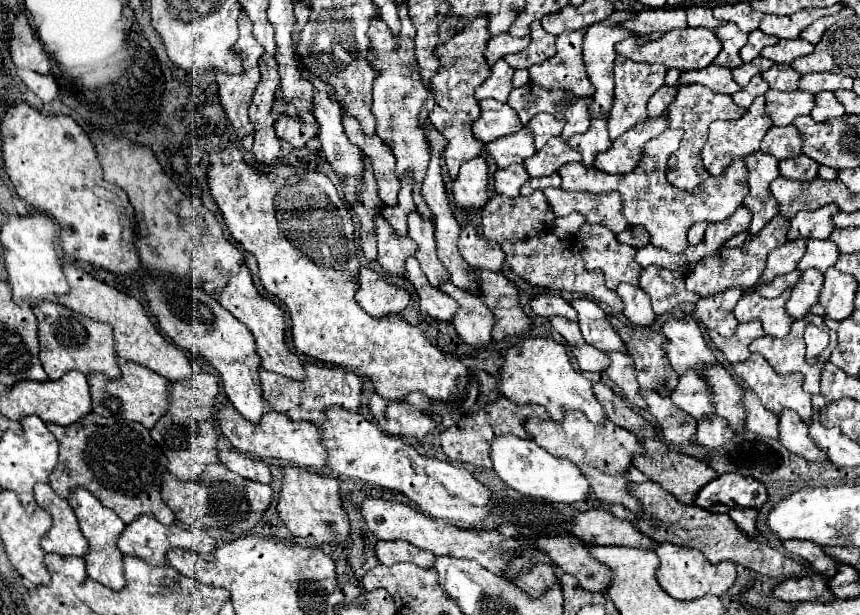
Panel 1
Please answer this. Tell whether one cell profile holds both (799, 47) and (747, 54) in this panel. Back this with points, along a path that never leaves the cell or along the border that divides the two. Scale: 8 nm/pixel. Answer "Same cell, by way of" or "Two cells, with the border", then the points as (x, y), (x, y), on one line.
Two cells, with the border (761, 55), (762, 50), (766, 48), (766, 46), (778, 44), (779, 39)

